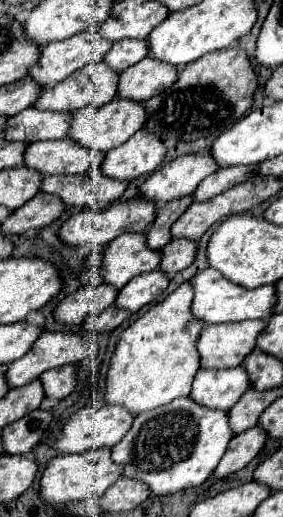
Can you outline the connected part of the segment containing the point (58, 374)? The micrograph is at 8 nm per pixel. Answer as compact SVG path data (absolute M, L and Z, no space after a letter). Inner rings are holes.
M75 365L51 369L39 377L47 399L65 399L75 387Z

